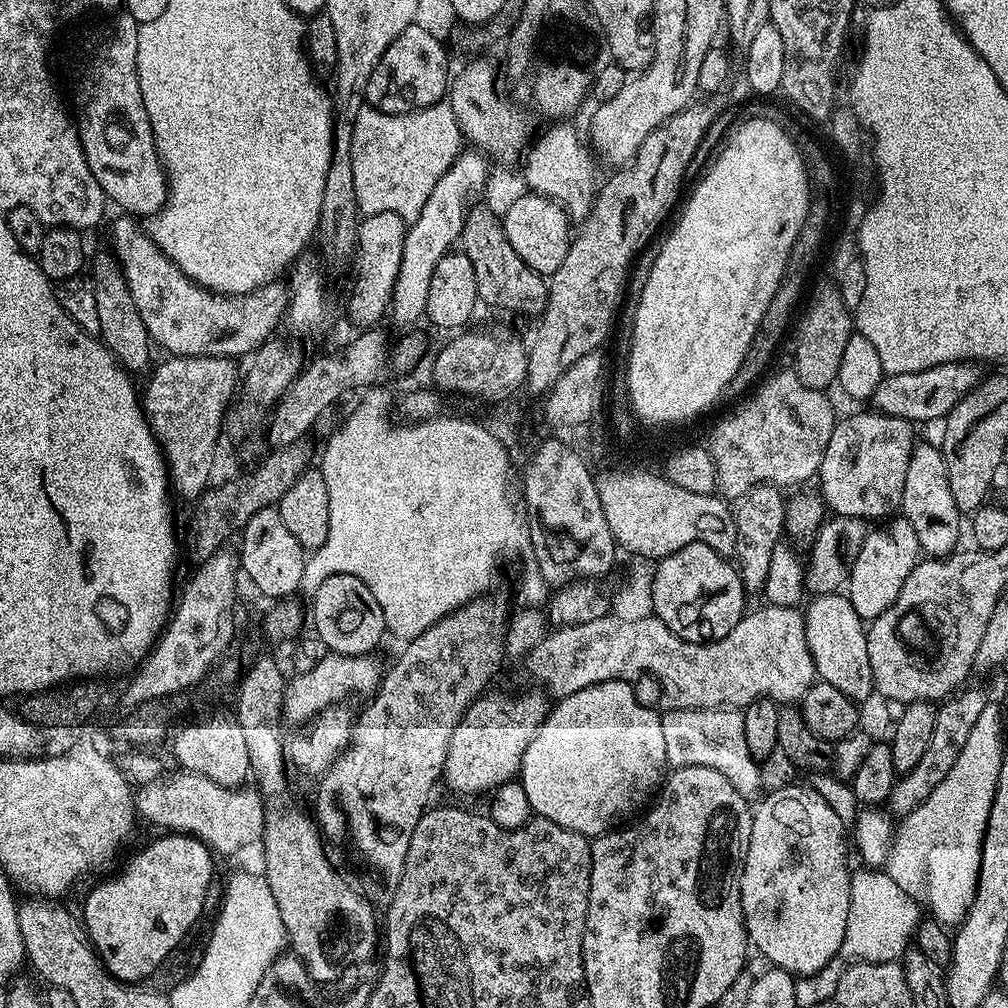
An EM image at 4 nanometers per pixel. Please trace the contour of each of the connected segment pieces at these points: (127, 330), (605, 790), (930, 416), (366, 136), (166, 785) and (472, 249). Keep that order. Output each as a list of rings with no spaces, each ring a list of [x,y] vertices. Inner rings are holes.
[[[111,251],[100,252],[90,260],[90,279],[94,286],[94,299],[98,305],[99,339],[112,351],[117,362],[130,374],[147,373],[153,363],[152,350],[154,343],[148,336],[147,328],[142,322],[142,316],[134,304],[133,295],[127,285],[123,270]]]
[[[627,680],[591,684],[563,697],[557,703],[560,705],[549,711],[538,734],[534,734],[530,746],[526,746],[518,773],[519,783],[526,790],[526,798],[530,798],[535,815],[545,816],[550,822],[558,822],[558,826],[595,838],[624,822],[619,820],[635,817],[649,803],[666,776],[666,741],[662,735],[661,713],[640,704],[632,688],[635,687]]]
[[[959,360],[953,364],[934,366],[930,370],[894,374],[893,376],[885,375],[878,382],[878,386],[871,396],[871,407],[887,416],[910,420],[916,426],[928,424],[931,420],[943,421],[948,412],[954,410],[954,406],[958,406],[960,399],[974,385],[980,383],[982,379],[980,368],[979,363]]]
[[[446,102],[397,116],[365,106],[358,110],[358,118],[354,118],[352,140],[370,140],[374,142],[370,146],[378,146],[370,148],[370,156],[366,156],[366,160],[370,158],[370,176],[364,178],[362,188],[354,190],[362,194],[359,209],[365,215],[396,213],[408,224],[417,220],[430,192],[438,186],[438,178],[450,170],[462,151],[460,123]]]
[[[185,771],[173,780],[143,785],[135,793],[136,810],[160,830],[172,834],[192,836],[201,840],[213,853],[240,852],[252,843],[259,841],[264,834],[266,804],[259,791],[248,786],[223,788],[210,778]]]
[[[472,206],[467,210],[464,228],[461,230],[459,247],[474,266],[474,282],[478,282],[478,300],[481,305],[501,308],[504,312],[517,312],[520,316],[539,317],[548,302],[548,286],[541,276],[514,251],[510,238],[506,238],[503,219],[488,208]]]

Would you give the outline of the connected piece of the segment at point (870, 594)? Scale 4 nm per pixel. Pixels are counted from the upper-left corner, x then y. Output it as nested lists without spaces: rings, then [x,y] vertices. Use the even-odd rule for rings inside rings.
[[[903,516],[891,517],[876,527],[869,531],[866,542],[862,544],[846,585],[848,600],[860,618],[868,622],[882,615],[896,600],[902,584],[922,554],[916,532]]]

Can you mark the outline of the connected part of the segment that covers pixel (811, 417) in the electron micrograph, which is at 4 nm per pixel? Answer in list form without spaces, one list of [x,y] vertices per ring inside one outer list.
[[[792,370],[771,376],[769,375],[751,395],[741,399],[737,403],[741,404],[729,416],[722,417],[717,422],[712,437],[706,441],[706,447],[712,454],[712,465],[716,468],[716,487],[719,495],[732,502],[739,501],[740,497],[759,484],[785,486],[784,484],[804,484],[811,476],[813,479],[819,473],[822,454],[826,454],[830,434],[834,434],[838,423],[838,415],[836,416],[831,402],[828,401],[827,391],[806,386]]]

